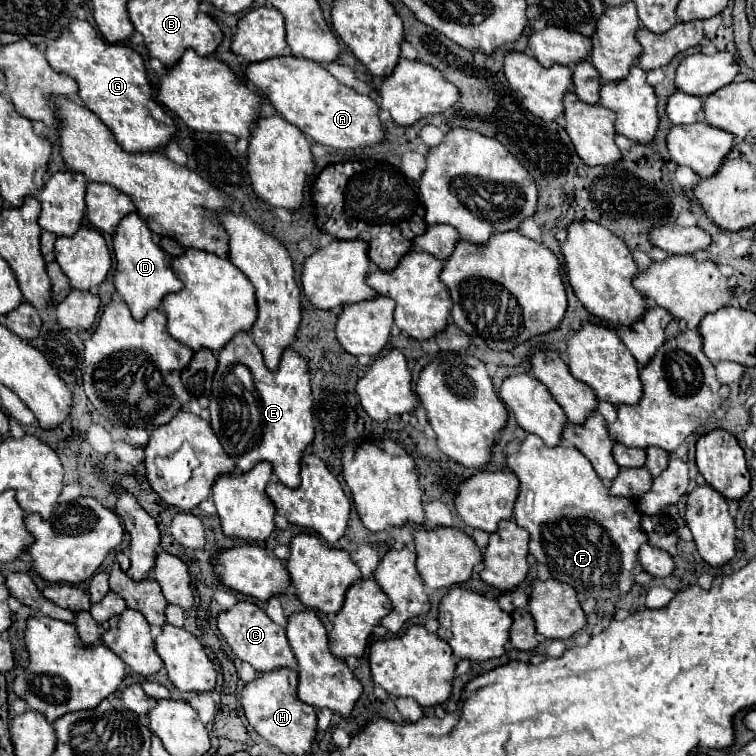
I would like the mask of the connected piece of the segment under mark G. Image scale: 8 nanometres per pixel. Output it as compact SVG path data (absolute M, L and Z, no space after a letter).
M70 20L58 38L48 44L44 54L56 72L64 72L78 82L78 100L110 128L126 152L158 150L176 132L172 118L152 98L152 86L140 54L128 46L102 40L88 20Z

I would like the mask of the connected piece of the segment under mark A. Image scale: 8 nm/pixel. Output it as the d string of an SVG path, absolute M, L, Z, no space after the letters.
M276 56L244 66L246 82L260 90L264 98L294 126L308 134L314 142L338 150L370 146L384 140L378 118L378 104L368 96L340 84L322 64L300 56Z

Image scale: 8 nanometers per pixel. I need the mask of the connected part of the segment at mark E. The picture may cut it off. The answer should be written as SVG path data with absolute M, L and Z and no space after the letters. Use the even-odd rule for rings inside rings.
M238 332L220 352L218 352L218 368L212 382L212 400L210 402L210 424L216 432L218 440L222 442L226 454L236 462L236 468L240 472L252 470L252 466L260 460L268 460L272 464L274 476L288 488L300 486L300 456L304 448L314 438L314 424L312 424L312 392L310 392L310 370L304 358L294 352L292 348L286 348L280 360L280 366L276 372L272 372L264 360L262 352L250 338L250 332ZM242 364L250 370L250 384L240 380L236 376L236 366Z

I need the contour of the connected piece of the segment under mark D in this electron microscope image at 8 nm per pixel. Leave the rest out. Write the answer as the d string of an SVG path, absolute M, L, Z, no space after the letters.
M136 212L124 216L122 222L118 224L112 238L112 250L116 258L114 286L120 292L122 300L128 304L136 320L144 318L146 312L160 308L164 294L178 292L182 288L182 282L174 276L170 268L170 260L166 258L164 250L152 240L152 232Z

